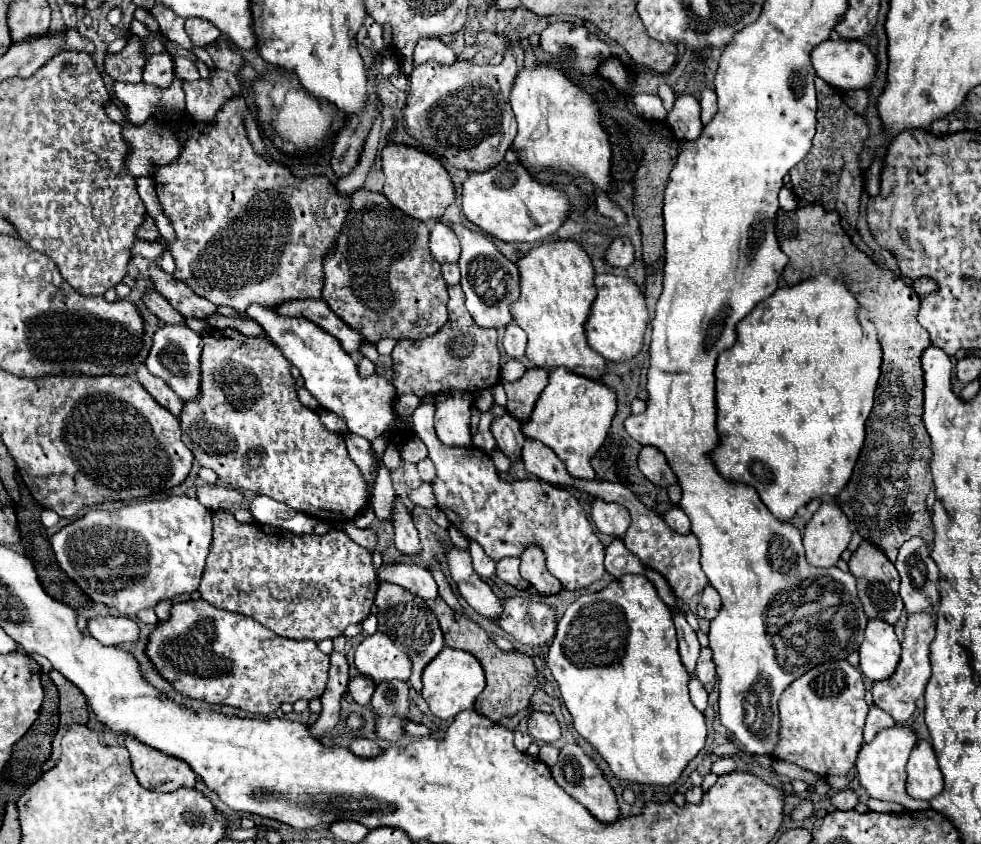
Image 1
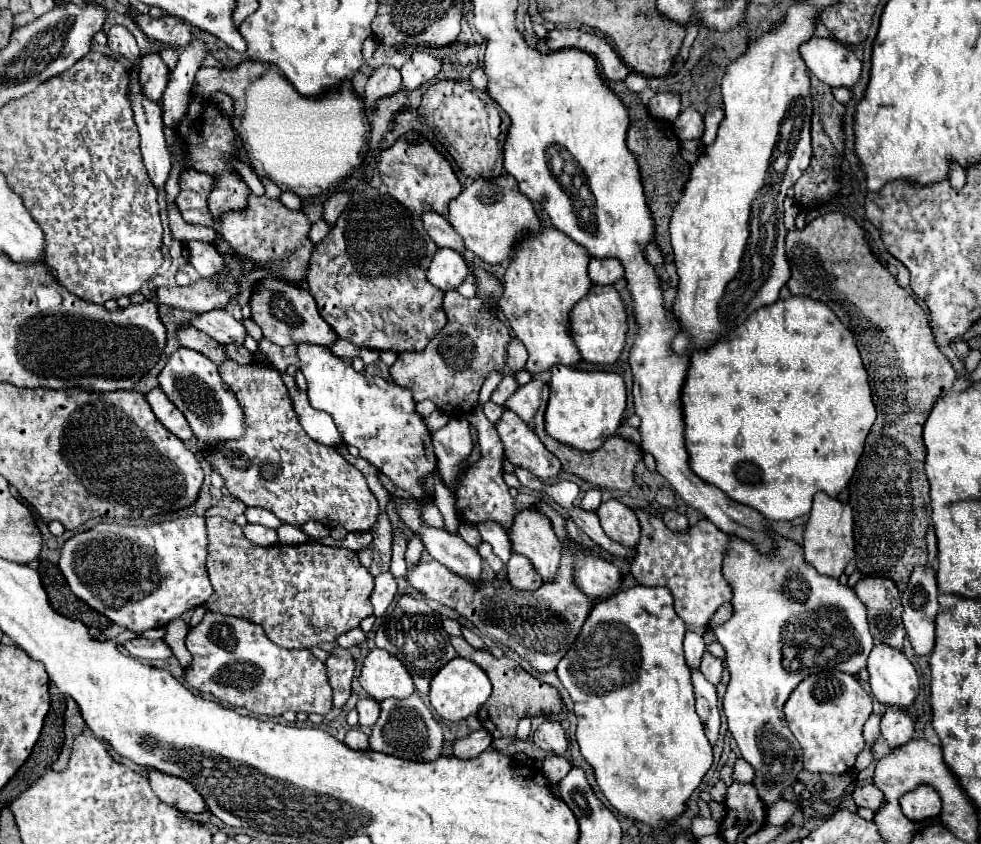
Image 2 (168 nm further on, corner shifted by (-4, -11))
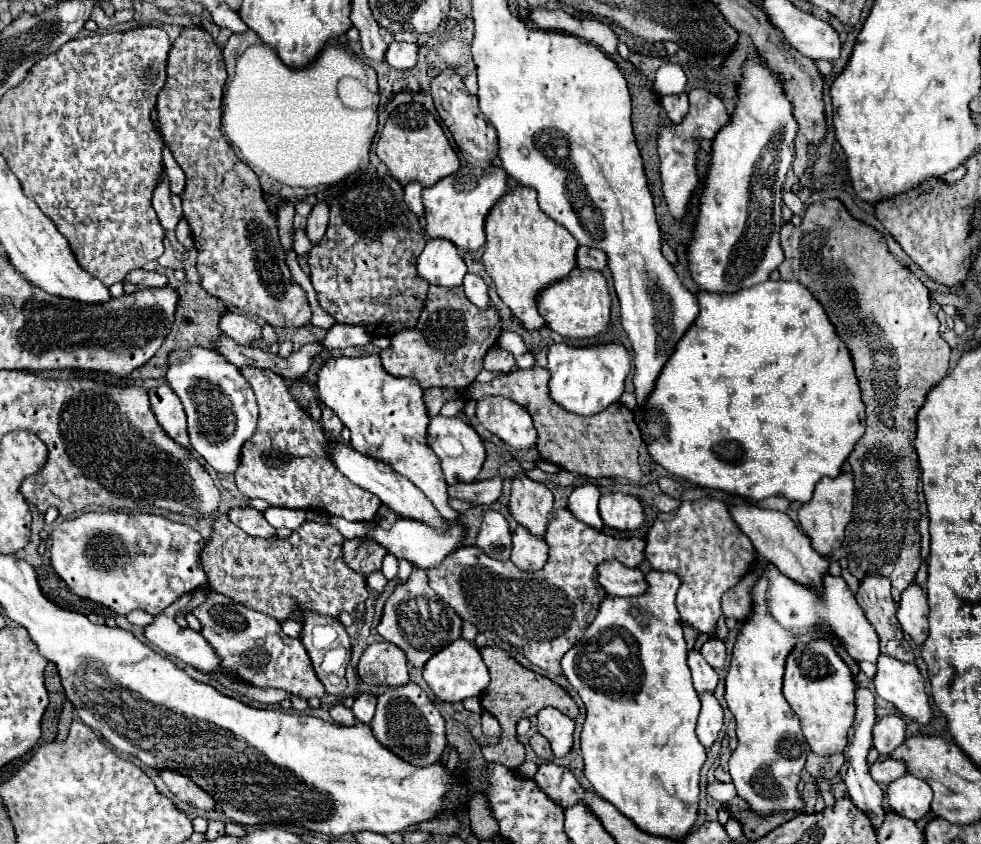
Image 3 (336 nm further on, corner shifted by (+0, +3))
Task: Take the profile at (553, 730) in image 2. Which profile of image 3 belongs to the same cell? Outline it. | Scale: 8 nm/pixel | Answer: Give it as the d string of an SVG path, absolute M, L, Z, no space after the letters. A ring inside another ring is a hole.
M544 707L538 713L538 731L548 739L554 757L566 757L574 743L574 721L554 707Z

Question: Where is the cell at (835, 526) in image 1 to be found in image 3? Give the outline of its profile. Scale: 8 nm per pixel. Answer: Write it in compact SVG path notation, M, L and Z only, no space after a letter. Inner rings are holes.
M840 473L834 479L824 477L822 481L818 481L814 487L814 497L800 507L798 523L802 531L810 537L812 547L820 555L828 555L832 549L838 549L840 543L844 541L844 529L850 521L852 503L854 503L854 477L852 473Z

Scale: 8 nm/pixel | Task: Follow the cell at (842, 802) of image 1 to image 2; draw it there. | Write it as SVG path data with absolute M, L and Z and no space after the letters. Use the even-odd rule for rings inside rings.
M870 783L870 785L862 785L862 787L854 789L854 791L852 791L852 799L854 799L854 805L856 805L858 809L860 809L860 807L866 807L866 809L876 811L876 809L882 805L884 795L882 795L880 789L872 787L872 783Z

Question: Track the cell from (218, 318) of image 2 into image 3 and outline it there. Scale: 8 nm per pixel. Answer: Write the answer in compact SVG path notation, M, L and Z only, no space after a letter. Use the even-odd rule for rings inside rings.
M224 313L220 327L224 331L224 335L232 337L236 343L240 345L250 345L254 341L262 339L262 327L252 321L250 317L244 317L240 313Z

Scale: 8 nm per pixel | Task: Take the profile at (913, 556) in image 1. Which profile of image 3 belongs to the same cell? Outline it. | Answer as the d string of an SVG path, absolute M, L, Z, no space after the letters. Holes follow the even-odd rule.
M912 583L904 593L896 613L904 633L912 637L916 645L922 645L928 635L928 601L924 589Z

